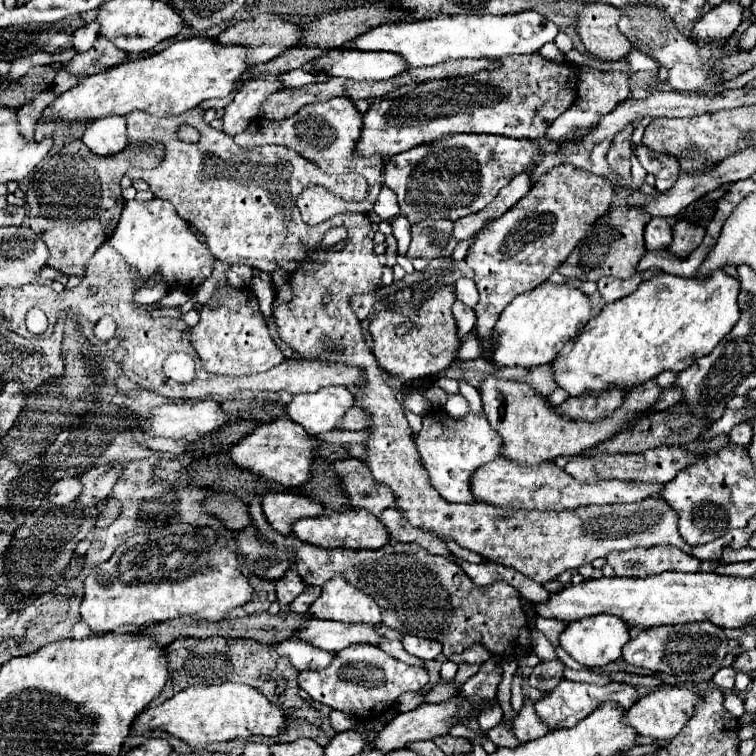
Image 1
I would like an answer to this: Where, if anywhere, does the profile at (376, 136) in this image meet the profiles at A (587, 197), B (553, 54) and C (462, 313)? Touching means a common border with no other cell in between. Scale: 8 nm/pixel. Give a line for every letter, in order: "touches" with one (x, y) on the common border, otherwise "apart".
A: apart
B: touches (549, 59)
C: apart

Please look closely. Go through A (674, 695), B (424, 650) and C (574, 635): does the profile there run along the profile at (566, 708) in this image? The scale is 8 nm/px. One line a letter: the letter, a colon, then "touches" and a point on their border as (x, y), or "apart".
A: touches (633, 704)
B: apart
C: apart

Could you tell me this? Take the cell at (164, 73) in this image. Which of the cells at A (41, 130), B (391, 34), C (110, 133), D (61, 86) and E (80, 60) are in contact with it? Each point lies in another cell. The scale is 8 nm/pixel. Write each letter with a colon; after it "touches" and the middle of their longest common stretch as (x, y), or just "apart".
A: touches (48, 120)
B: apart
C: touches (105, 116)
D: touches (71, 88)
E: touches (105, 68)

